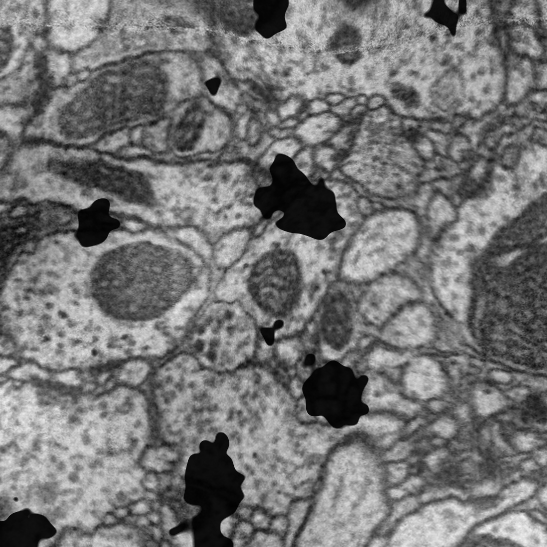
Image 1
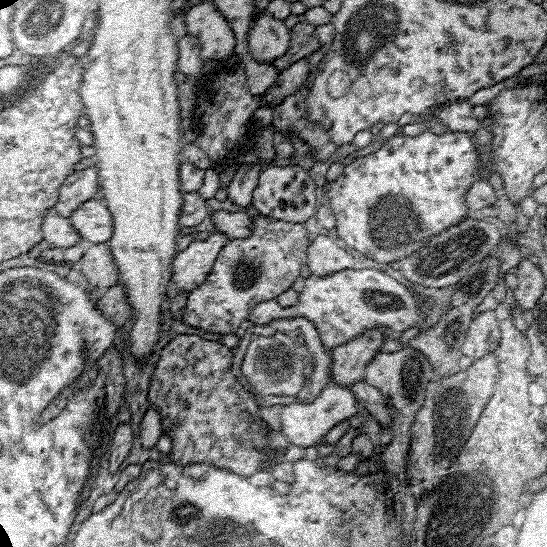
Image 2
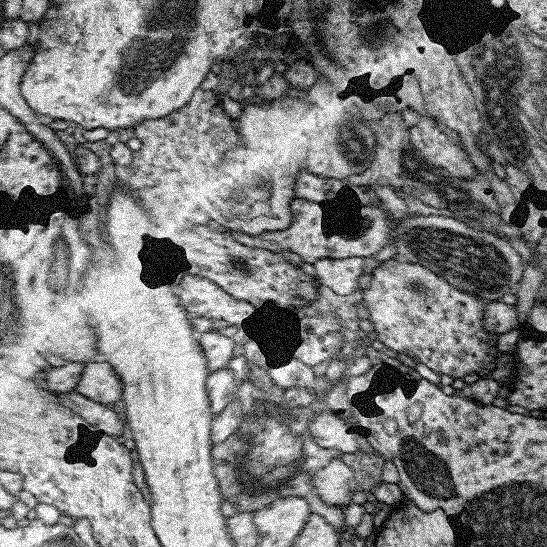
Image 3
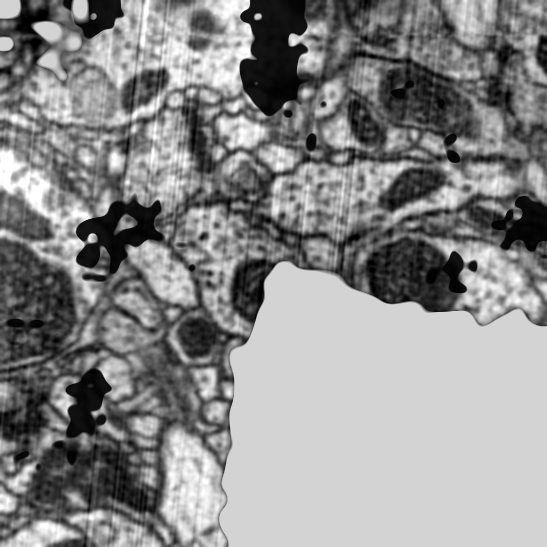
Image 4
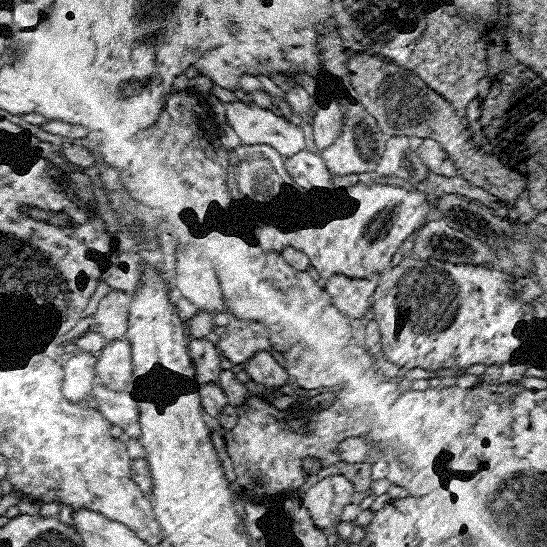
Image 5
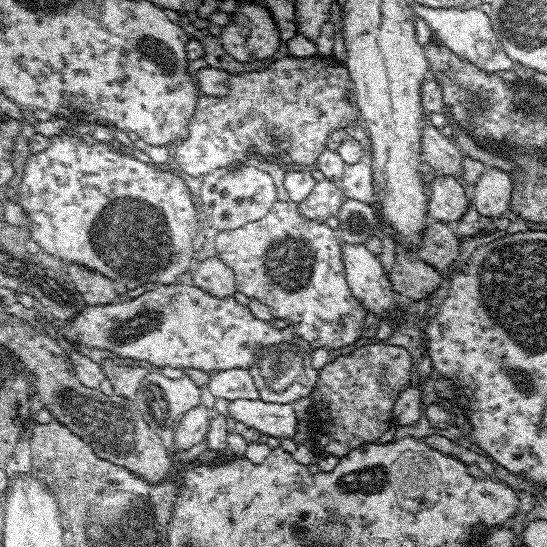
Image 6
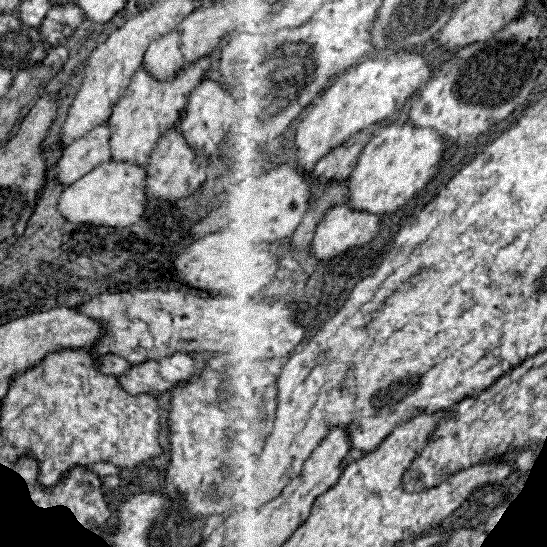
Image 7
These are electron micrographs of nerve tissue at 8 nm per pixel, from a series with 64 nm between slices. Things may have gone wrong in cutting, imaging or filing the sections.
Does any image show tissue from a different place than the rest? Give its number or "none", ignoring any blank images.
7

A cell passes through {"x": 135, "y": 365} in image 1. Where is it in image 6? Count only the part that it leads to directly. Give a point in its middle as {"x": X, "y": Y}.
{"x": 160, "y": 154}

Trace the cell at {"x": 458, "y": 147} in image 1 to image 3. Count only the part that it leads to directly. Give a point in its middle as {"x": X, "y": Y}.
{"x": 88, "y": 162}

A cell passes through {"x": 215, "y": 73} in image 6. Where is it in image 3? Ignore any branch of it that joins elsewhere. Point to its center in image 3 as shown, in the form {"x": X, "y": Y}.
{"x": 328, "y": 431}

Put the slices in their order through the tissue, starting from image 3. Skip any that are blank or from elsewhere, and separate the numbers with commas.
3, 2, 5, 6, 4, 1

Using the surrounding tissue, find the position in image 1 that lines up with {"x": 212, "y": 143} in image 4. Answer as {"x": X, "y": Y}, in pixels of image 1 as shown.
{"x": 330, "y": 137}

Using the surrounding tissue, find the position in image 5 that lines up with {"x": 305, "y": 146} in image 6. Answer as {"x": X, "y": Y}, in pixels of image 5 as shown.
{"x": 261, "y": 408}

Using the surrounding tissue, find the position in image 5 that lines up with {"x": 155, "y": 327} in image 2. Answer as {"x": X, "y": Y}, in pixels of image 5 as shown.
{"x": 153, "y": 230}

